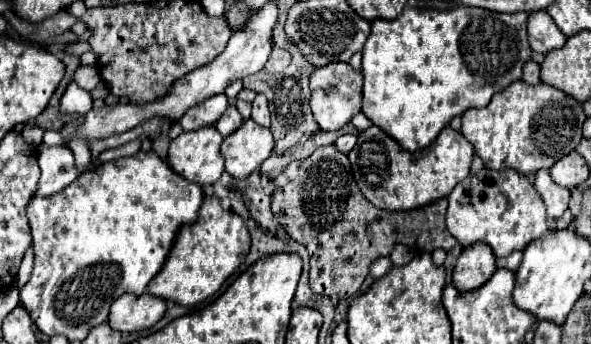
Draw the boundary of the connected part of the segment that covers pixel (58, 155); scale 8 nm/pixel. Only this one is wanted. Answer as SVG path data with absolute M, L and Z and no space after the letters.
M45 144L39 146L39 168L41 178L33 198L55 194L79 176L79 172L75 170L73 152L69 148L49 148Z

